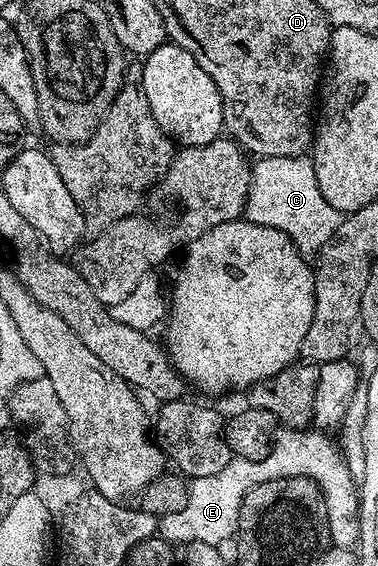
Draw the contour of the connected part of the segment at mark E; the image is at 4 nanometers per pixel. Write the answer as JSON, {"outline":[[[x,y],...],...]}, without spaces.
{"outline":[[[288,428],[280,429],[274,435],[271,452],[263,460],[253,462],[244,460],[242,457],[232,458],[223,472],[215,472],[210,478],[194,478],[188,483],[189,495],[187,496],[187,506],[181,512],[175,512],[177,515],[177,526],[185,526],[181,530],[181,544],[191,542],[206,542],[215,547],[220,547],[221,542],[225,542],[234,537],[239,524],[239,512],[243,504],[243,498],[253,487],[266,483],[267,480],[290,478],[291,476],[303,476],[305,479],[315,480],[319,485],[320,491],[324,496],[324,508],[326,518],[326,531],[330,543],[334,546],[345,549],[354,549],[360,541],[361,523],[359,517],[360,495],[355,491],[355,481],[352,479],[350,470],[345,462],[342,453],[339,453],[338,447],[329,438],[328,433],[313,430],[291,430]]]}

